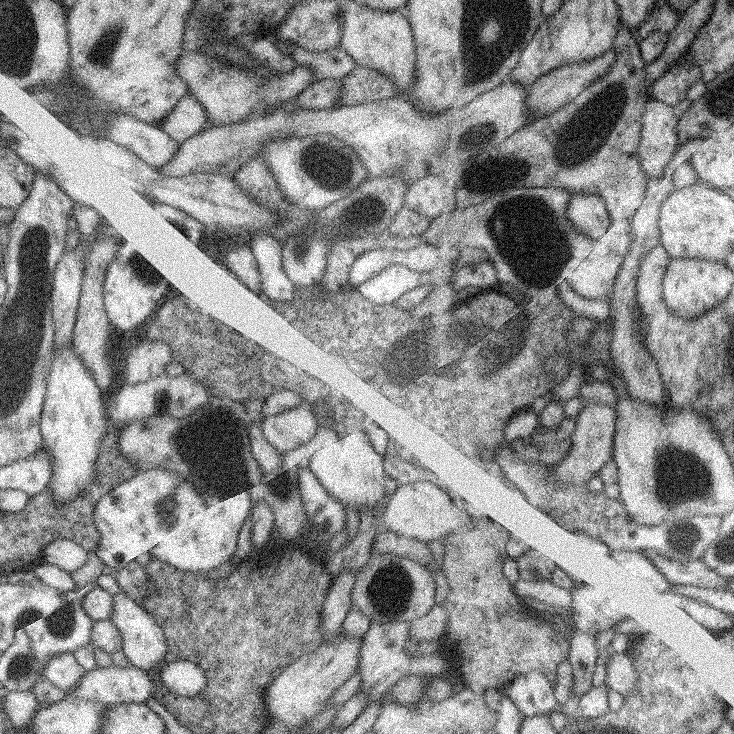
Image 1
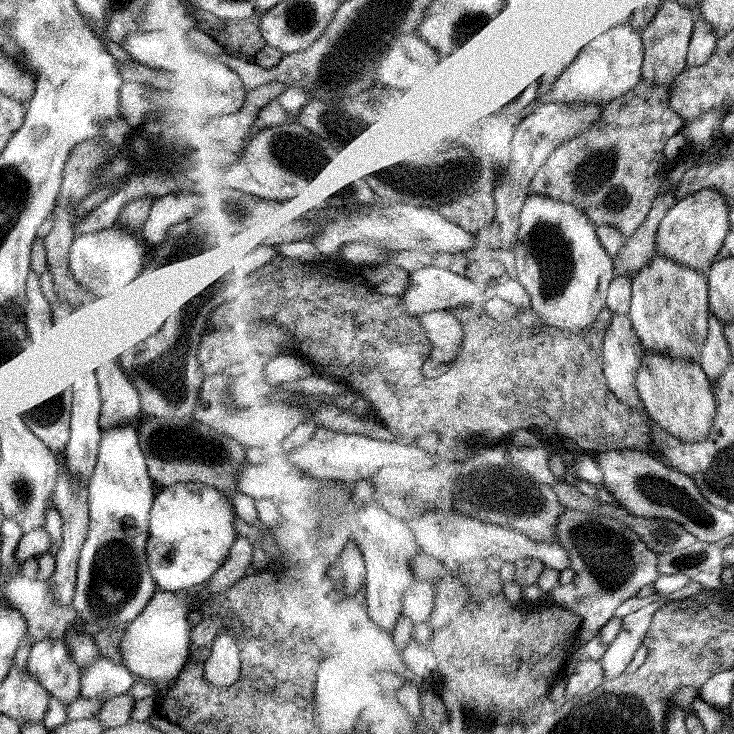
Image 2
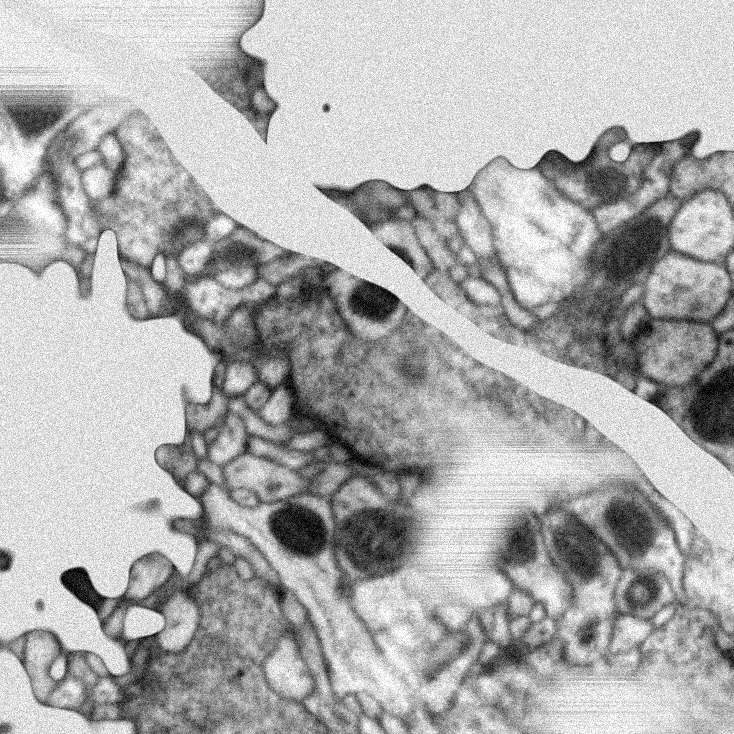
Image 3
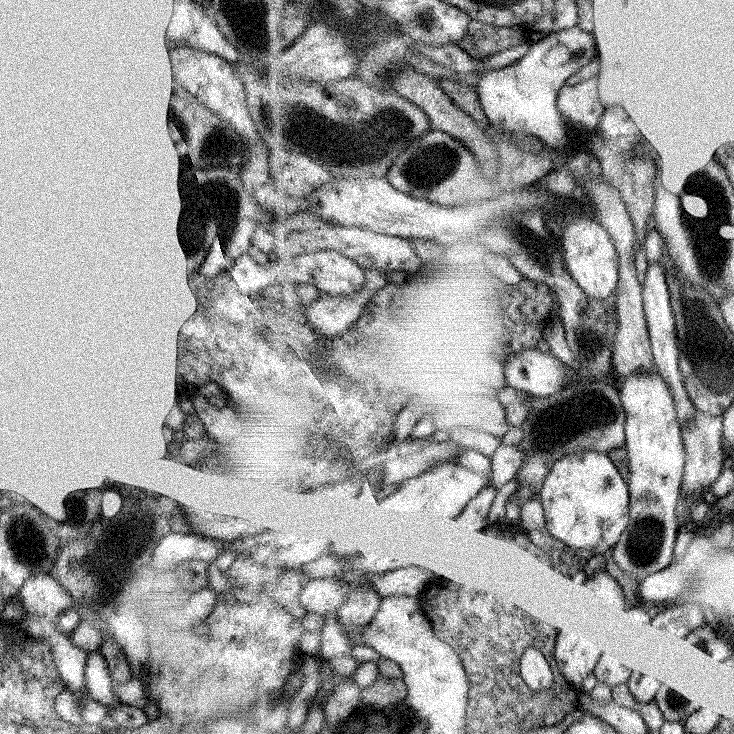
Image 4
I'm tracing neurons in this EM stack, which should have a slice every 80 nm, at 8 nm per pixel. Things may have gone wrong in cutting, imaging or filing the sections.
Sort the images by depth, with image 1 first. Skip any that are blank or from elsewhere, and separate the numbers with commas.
1, 4, 2, 3

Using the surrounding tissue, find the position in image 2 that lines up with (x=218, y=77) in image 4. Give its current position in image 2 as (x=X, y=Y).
(x=543, y=130)

